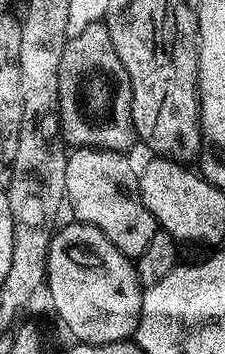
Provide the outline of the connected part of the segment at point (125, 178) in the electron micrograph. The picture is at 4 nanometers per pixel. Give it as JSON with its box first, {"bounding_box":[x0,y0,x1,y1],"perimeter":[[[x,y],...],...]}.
{"bounding_box":[66,146,160,260],"perimeter":[[[90,146],[71,149],[66,156],[66,202],[68,210],[70,206],[71,212],[74,213],[73,217],[77,221],[88,224],[92,228],[100,228],[100,232],[104,232],[104,236],[108,236],[108,240],[116,244],[116,248],[125,258],[137,260],[140,252],[148,248],[152,236],[160,227],[152,212],[144,208],[144,200],[140,196],[138,187],[139,171],[136,166],[134,170],[133,164],[126,157],[125,153],[116,150],[93,150]]]}

